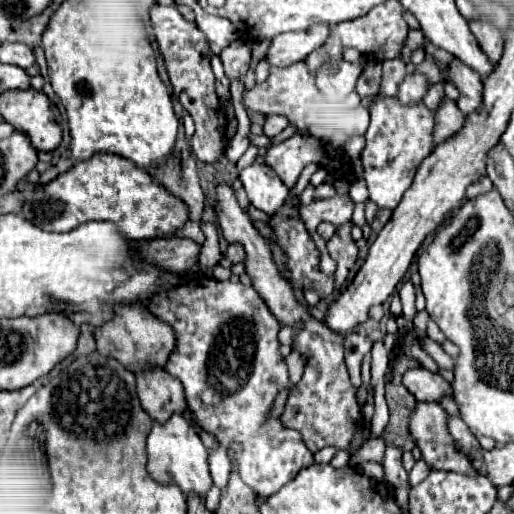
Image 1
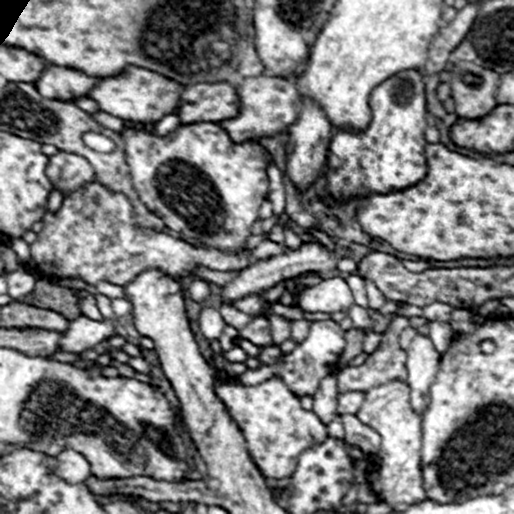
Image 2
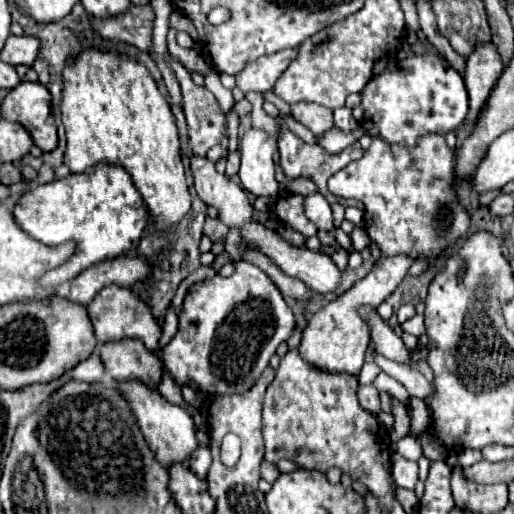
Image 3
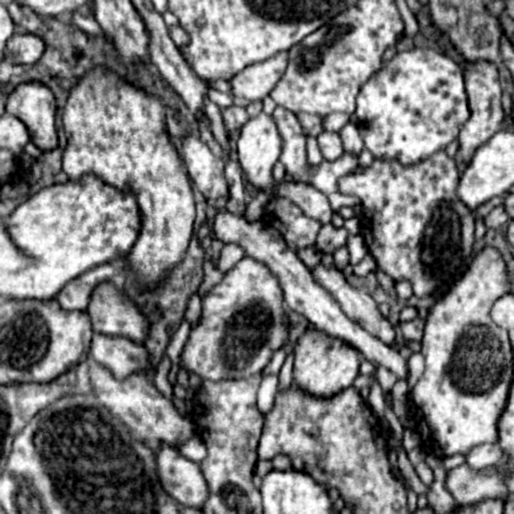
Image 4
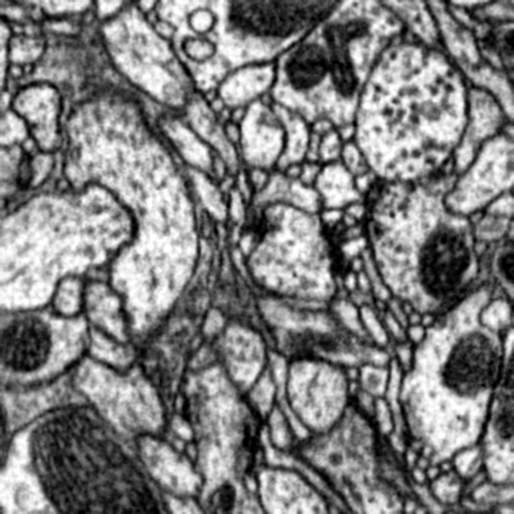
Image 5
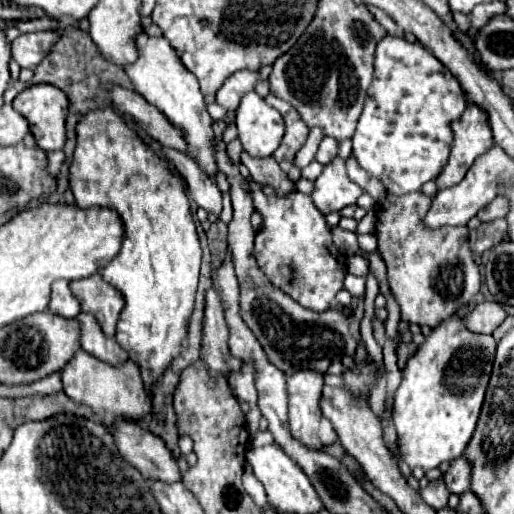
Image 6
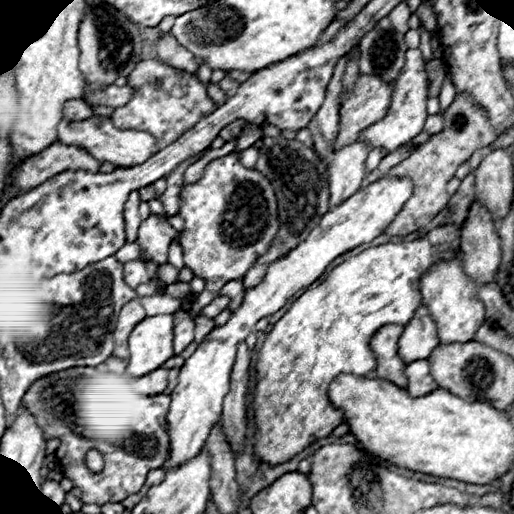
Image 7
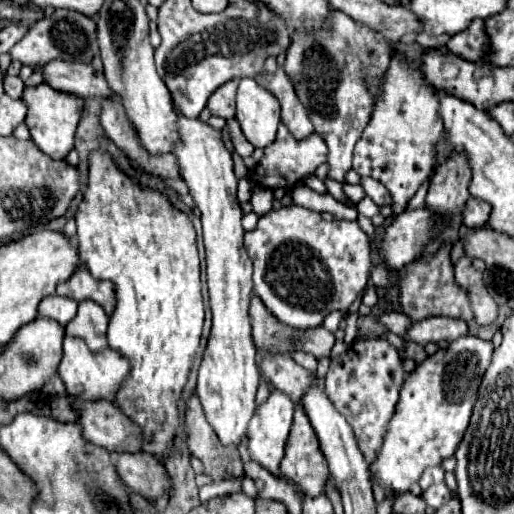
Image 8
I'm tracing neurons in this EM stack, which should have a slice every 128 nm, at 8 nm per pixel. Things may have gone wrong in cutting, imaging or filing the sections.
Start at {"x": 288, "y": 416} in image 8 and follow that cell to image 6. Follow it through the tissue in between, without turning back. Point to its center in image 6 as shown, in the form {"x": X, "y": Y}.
{"x": 289, "y": 492}

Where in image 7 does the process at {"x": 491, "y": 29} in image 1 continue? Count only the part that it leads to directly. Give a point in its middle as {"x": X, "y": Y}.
{"x": 57, "y": 157}

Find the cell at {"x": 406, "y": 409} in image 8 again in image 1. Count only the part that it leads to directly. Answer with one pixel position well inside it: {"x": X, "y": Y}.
{"x": 509, "y": 387}

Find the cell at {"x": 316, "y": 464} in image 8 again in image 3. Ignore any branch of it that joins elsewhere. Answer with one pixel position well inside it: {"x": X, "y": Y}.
{"x": 336, "y": 339}

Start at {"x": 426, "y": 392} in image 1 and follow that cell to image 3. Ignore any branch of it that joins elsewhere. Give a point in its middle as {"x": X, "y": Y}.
{"x": 386, "y": 341}

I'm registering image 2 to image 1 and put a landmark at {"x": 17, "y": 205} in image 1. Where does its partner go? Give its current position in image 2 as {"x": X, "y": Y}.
{"x": 420, "y": 73}

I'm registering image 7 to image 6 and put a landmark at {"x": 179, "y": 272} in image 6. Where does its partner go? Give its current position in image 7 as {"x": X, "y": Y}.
{"x": 318, "y": 307}

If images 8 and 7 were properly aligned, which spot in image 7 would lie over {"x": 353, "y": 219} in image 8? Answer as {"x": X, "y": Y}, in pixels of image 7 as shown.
{"x": 166, "y": 207}

